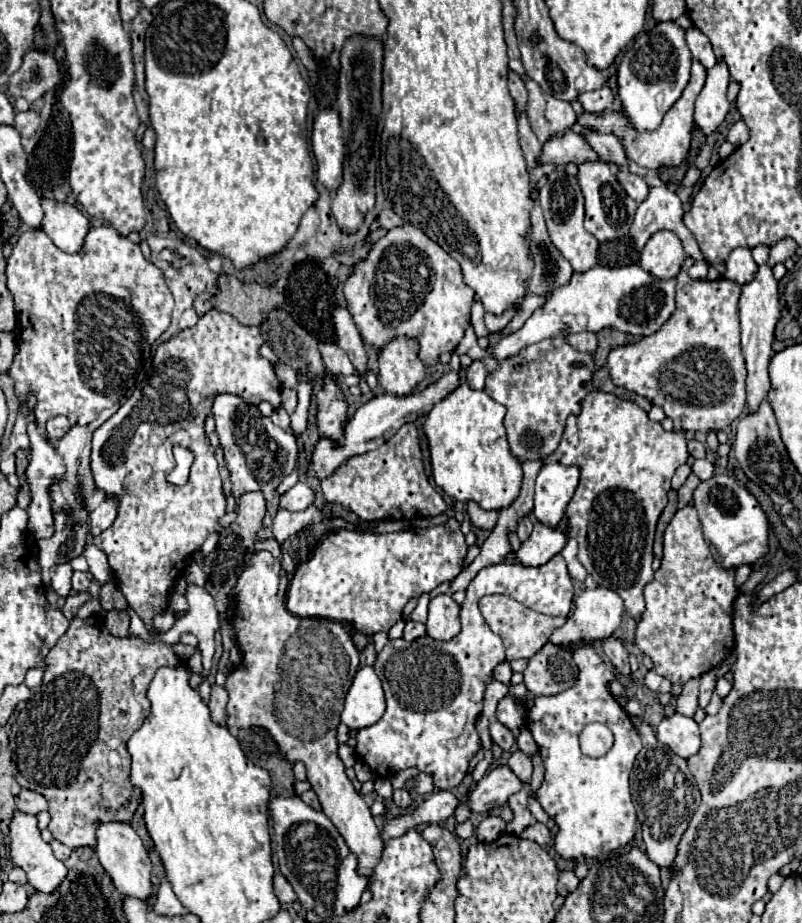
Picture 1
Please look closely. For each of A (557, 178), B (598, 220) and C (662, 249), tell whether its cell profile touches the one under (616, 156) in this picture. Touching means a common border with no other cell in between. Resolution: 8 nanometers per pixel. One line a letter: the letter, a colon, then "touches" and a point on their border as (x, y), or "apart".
A: apart
B: touches (607, 163)
C: apart

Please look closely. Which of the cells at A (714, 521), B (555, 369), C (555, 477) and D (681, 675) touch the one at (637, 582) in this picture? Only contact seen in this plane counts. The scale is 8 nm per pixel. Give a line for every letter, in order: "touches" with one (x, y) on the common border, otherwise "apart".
A: apart
B: touches (568, 418)
C: touches (577, 483)
D: touches (643, 596)

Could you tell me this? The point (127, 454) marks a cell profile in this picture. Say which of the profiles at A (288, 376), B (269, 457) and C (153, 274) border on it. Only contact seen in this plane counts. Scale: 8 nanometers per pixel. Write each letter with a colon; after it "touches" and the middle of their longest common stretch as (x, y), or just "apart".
A: touches (276, 376)
B: touches (233, 394)
C: touches (130, 394)

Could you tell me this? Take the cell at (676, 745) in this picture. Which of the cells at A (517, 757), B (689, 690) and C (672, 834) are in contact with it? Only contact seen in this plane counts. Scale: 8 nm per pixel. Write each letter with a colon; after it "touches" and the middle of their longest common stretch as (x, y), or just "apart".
A: apart
B: touches (683, 715)
C: touches (670, 749)

